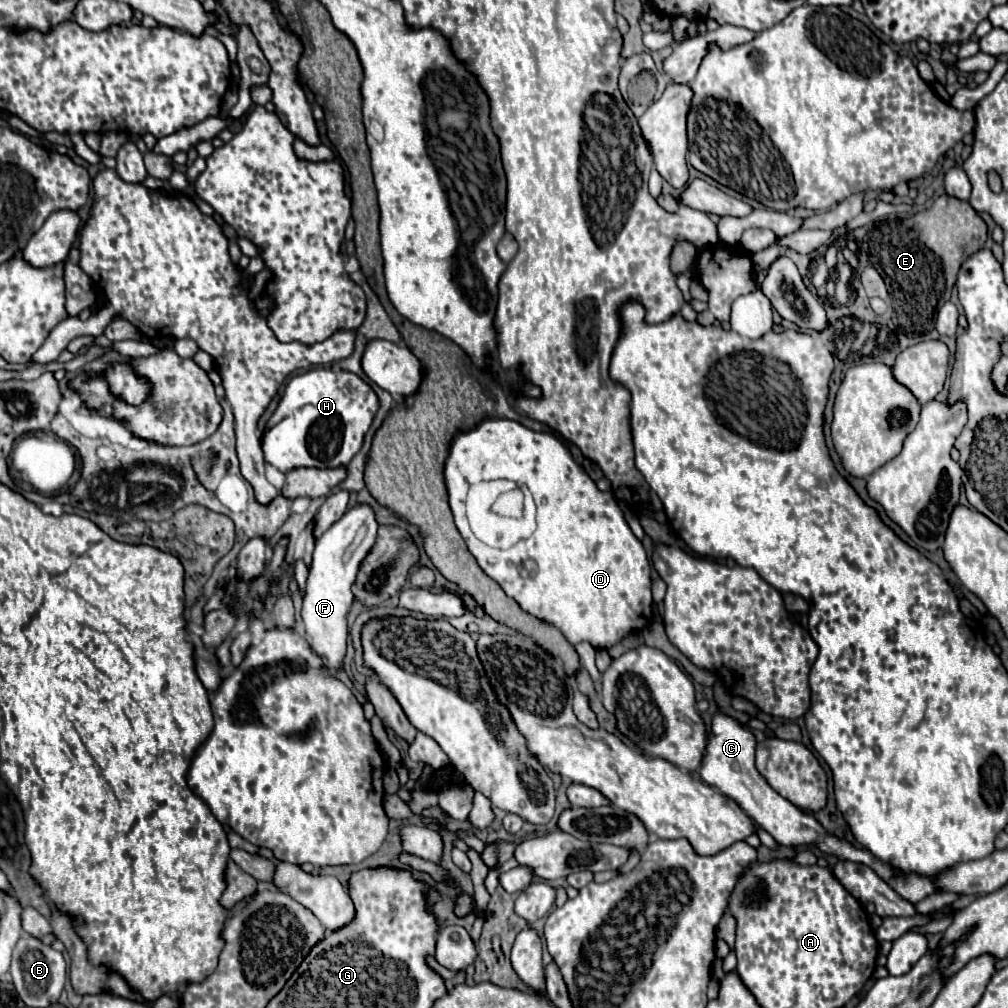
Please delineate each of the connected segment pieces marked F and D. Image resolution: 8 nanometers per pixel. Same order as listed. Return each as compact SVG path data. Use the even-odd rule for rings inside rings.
M355 505L315 541L313 561L309 565L309 577L305 583L301 619L311 649L323 659L329 671L343 669L343 657L347 647L347 613L355 599L351 585L355 583L359 563L375 545L377 527L379 523L369 505Z
M487 417L473 429L455 435L451 441L449 455L445 459L445 485L455 525L479 567L495 579L501 589L521 605L521 609L561 629L571 645L589 641L597 649L609 649L633 629L641 629L651 623L651 565L641 541L633 535L613 495L599 491L585 469L573 461L571 451L551 433L531 431L511 419ZM493 479L509 479L527 487L537 505L535 533L509 549L495 549L479 541L465 515L469 487Z

